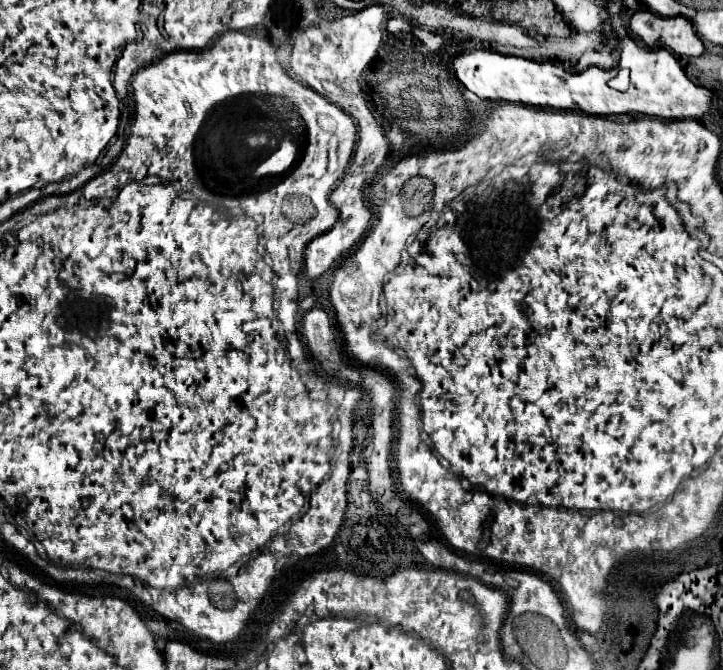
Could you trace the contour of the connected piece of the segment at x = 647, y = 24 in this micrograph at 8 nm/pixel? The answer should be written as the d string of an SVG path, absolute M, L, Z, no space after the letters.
M637 12L631 18L631 30L649 48L659 44L679 56L701 56L705 52L693 24L683 16L663 18L653 12Z

